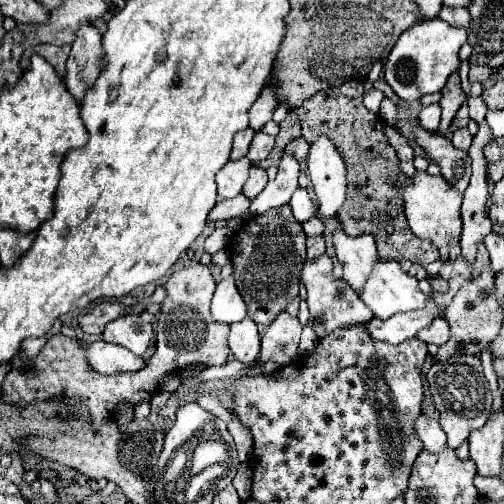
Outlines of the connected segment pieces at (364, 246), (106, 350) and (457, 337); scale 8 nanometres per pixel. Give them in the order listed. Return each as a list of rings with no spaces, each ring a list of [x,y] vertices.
[[[342,229],[332,231],[332,241],[336,249],[338,263],[342,263],[344,279],[354,291],[358,291],[364,285],[364,279],[368,279],[372,271],[372,263],[376,259],[376,245],[372,235],[346,235]]]
[[[106,341],[84,343],[84,353],[90,367],[102,375],[108,375],[114,371],[140,371],[146,365],[142,357],[136,357],[124,347],[116,347]]]
[[[488,263],[476,279],[462,285],[462,289],[456,293],[452,303],[446,307],[444,319],[450,323],[452,333],[450,333],[448,343],[440,345],[440,351],[436,355],[438,361],[446,361],[448,357],[452,357],[456,353],[458,355],[466,355],[466,353],[480,355],[482,347],[492,343],[492,339],[498,335],[500,323],[502,323],[502,311],[500,311],[500,305],[496,301],[494,277],[496,277],[496,273],[492,271],[492,267]]]

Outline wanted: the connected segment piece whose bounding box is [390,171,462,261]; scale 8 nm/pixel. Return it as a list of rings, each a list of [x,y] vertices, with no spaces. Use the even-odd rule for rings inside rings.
[[[404,171],[390,175],[394,187],[400,191],[404,201],[404,211],[408,225],[412,233],[416,233],[420,239],[432,241],[440,249],[440,257],[448,261],[448,241],[452,237],[460,235],[460,205],[462,195],[458,191],[452,191],[442,175],[428,175],[426,171],[416,171],[416,175],[406,175]]]

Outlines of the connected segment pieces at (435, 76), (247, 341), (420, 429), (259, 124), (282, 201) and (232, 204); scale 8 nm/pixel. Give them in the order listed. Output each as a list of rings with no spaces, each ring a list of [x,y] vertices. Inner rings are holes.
[[[438,17],[432,21],[412,25],[398,37],[396,45],[388,55],[388,61],[384,65],[386,83],[404,101],[416,101],[422,95],[440,91],[450,73],[454,73],[456,67],[460,65],[458,51],[464,43],[466,43],[466,29],[452,27],[450,23],[444,23]]]
[[[242,319],[238,323],[230,325],[230,337],[228,337],[230,351],[236,359],[240,359],[244,365],[254,363],[260,351],[260,333],[256,329],[256,323],[252,319]]]
[[[422,413],[414,421],[414,431],[418,433],[420,441],[424,443],[424,449],[428,449],[432,453],[438,453],[446,445],[446,435],[444,435],[440,423],[426,413]]]
[[[264,87],[264,91],[260,93],[260,97],[256,99],[256,103],[250,109],[250,127],[254,131],[260,131],[264,127],[264,123],[272,119],[272,113],[276,107],[278,107],[276,95],[268,87]]]
[[[284,153],[278,165],[276,179],[270,181],[268,187],[252,201],[252,215],[266,213],[268,209],[286,205],[292,193],[298,189],[298,173],[300,173],[300,167],[294,155]]]
[[[242,193],[236,195],[234,199],[218,201],[208,215],[210,221],[220,221],[220,219],[228,221],[228,219],[234,219],[234,217],[242,217],[242,219],[250,217],[250,201]]]

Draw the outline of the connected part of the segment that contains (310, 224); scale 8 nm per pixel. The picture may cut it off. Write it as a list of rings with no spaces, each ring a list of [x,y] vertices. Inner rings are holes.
[[[318,217],[308,219],[306,223],[302,223],[302,227],[304,227],[306,235],[322,235],[322,233],[324,233],[324,223],[322,223],[322,219],[318,219]]]

